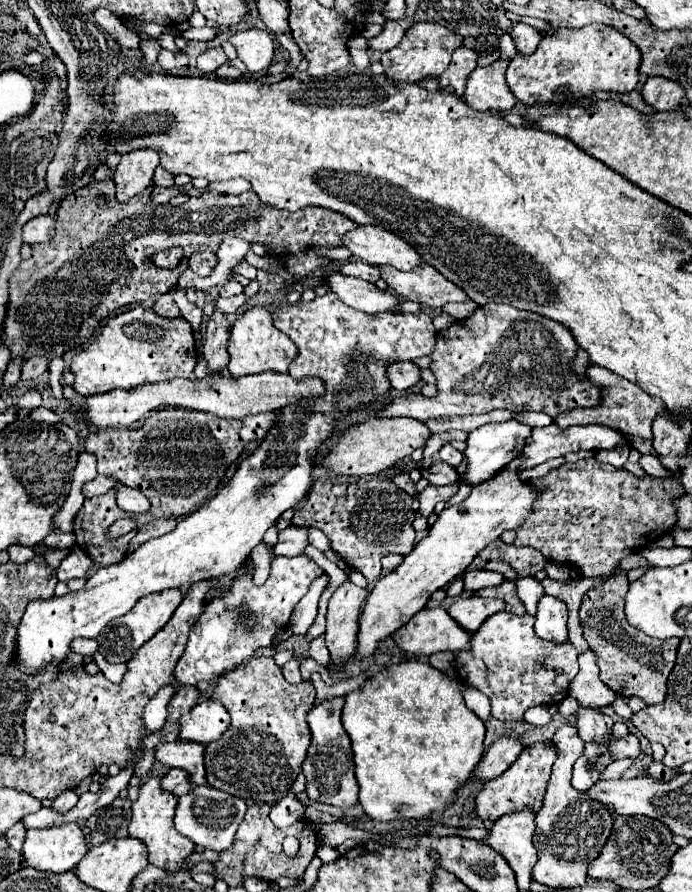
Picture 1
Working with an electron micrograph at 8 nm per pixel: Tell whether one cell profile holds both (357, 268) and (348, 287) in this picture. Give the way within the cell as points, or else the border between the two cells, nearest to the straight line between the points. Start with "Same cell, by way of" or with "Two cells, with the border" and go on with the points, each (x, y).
Two cells, with the border (337, 269), (346, 276), (360, 278), (360, 280), (367, 280), (368, 282), (376, 283)

